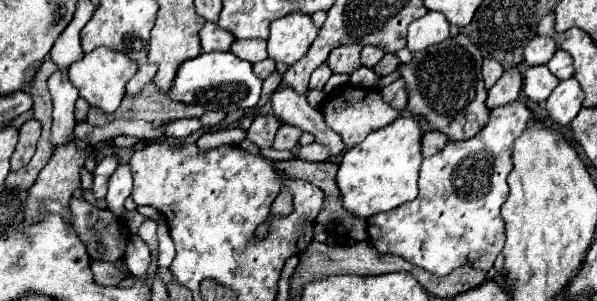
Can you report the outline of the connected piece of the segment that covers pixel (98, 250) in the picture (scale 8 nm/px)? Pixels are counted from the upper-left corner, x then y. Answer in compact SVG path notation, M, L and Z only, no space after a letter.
M73 198L71 204L73 222L79 240L87 246L87 252L93 260L115 262L123 258L128 238L121 233L121 220L115 218L109 210L91 206L87 200Z

